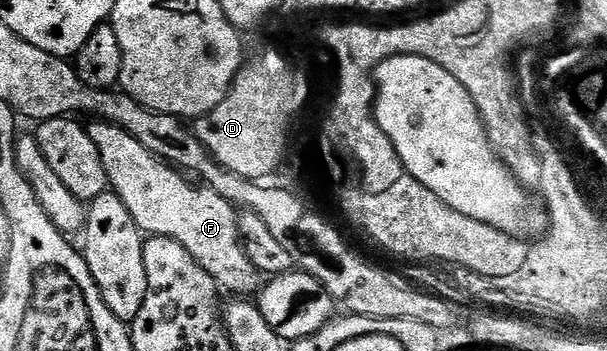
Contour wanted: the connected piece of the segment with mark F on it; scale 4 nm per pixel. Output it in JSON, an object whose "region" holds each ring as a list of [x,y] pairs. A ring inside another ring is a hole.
{"region":[[[105,122],[91,125],[88,131],[100,150],[107,185],[123,200],[140,232],[167,236],[180,242],[180,246],[184,246],[184,250],[188,250],[188,254],[208,270],[223,293],[231,292],[229,295],[234,298],[257,293],[260,273],[242,244],[241,230],[238,229],[239,209],[220,198],[216,190],[191,182],[177,168],[158,159],[120,126]]]}

